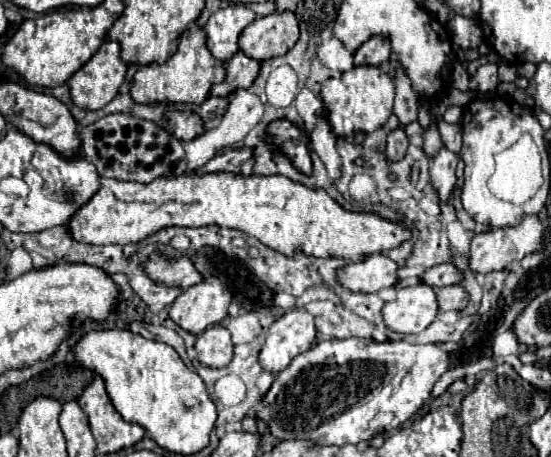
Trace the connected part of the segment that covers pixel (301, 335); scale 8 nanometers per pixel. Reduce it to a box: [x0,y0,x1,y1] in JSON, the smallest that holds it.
[259,310,315,372]

